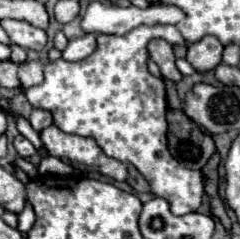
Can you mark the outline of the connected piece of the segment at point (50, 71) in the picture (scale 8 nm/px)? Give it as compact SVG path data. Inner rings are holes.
M173 25L137 27L125 35L97 35L97 47L87 59L83 59L79 63L69 63L65 59L49 61L43 69L45 81L37 87L27 89L25 97L33 109L51 111L53 123L61 131L93 137L105 155L119 159L123 163L135 165L137 171L149 181L151 193L169 201L173 215L187 215L187 213L199 211L199 207L201 207L201 199L205 193L203 175L201 175L201 171L191 171L191 169L183 167L169 153L165 83L163 83L163 79L157 79L155 75L151 75L147 71L147 43L155 38L163 38L173 46L185 43L181 33Z

